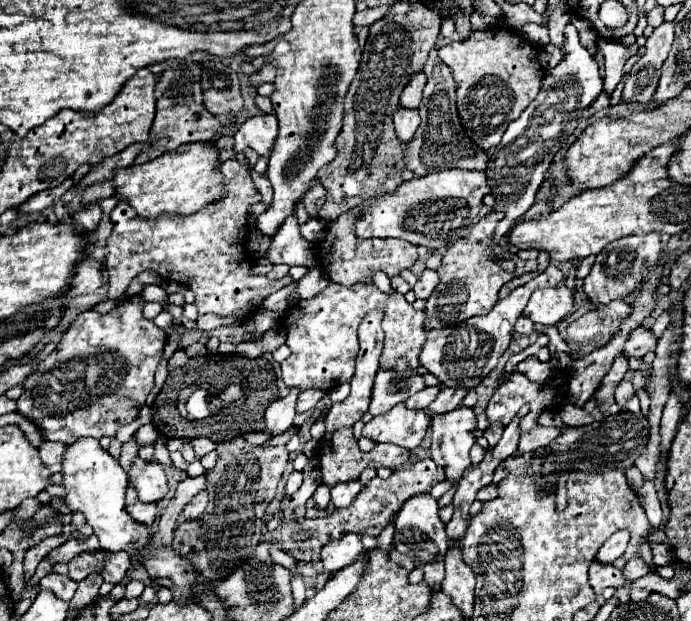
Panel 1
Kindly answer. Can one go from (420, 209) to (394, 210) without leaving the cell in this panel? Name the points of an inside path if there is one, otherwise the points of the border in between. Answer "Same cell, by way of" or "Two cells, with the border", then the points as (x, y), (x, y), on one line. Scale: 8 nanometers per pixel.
Same cell, by way of (407, 206)

